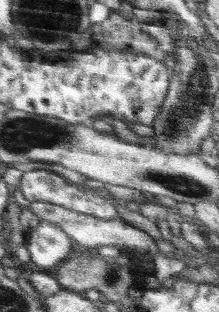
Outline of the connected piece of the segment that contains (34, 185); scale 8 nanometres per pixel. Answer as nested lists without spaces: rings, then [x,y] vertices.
[[[44,169],[25,172],[17,186],[23,197],[33,202],[47,201],[60,207],[105,220],[118,219],[118,207],[105,197],[79,190],[63,176]]]

